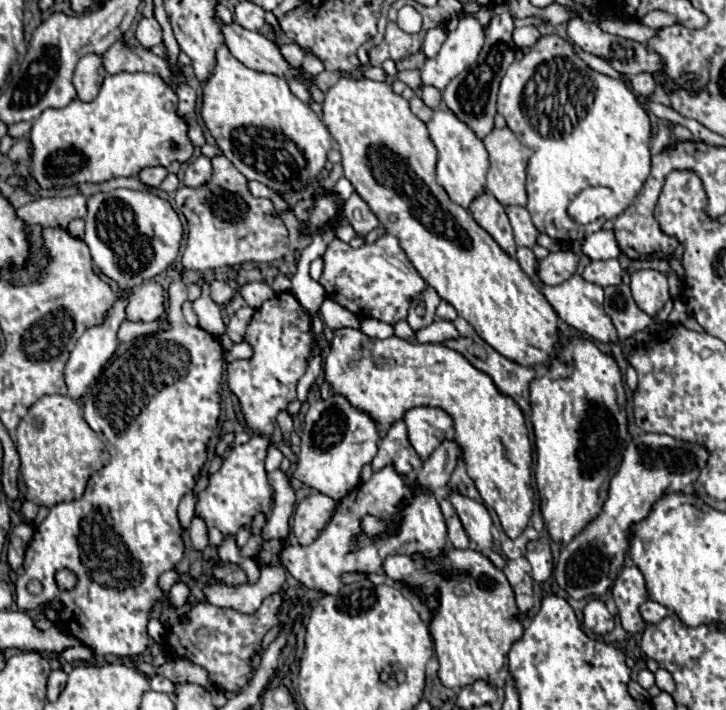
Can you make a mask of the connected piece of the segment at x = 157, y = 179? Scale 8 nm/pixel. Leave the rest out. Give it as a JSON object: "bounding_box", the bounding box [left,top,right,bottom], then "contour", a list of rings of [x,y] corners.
{"bounding_box":[139,166,167,188],"contour":[[[157,166],[157,168],[143,168],[143,170],[139,172],[141,182],[147,184],[147,186],[151,186],[151,188],[157,188],[157,186],[163,182],[165,176],[167,176],[167,170],[165,170],[163,166]]]}

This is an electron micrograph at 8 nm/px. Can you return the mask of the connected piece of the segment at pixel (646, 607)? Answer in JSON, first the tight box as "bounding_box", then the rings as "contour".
{"bounding_box":[639,598,667,624],"contour":[[[651,598],[647,602],[643,602],[639,610],[641,610],[643,620],[649,622],[649,624],[657,624],[657,622],[661,622],[667,616],[667,608],[663,604],[651,600]]]}

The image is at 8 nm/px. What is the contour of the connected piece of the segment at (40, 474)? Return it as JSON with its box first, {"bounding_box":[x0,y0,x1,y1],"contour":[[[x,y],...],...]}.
{"bounding_box":[17,394,107,508],"contour":[[[59,394],[41,396],[23,416],[23,420],[17,426],[17,452],[21,456],[21,476],[27,484],[27,500],[49,508],[59,502],[79,498],[87,486],[89,476],[107,462],[107,452],[103,450],[103,442],[85,422],[81,408],[69,396],[59,396]]]}

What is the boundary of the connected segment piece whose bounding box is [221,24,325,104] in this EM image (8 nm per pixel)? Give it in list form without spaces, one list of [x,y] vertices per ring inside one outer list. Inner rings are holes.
[[[223,24],[221,30],[223,30],[225,44],[227,44],[227,48],[231,50],[231,54],[233,54],[239,62],[243,62],[247,68],[253,68],[253,70],[265,72],[265,74],[275,74],[275,76],[285,78],[285,80],[297,80],[297,82],[301,82],[301,84],[307,86],[307,90],[309,90],[309,94],[311,94],[311,98],[313,98],[315,102],[323,104],[325,92],[313,82],[313,76],[311,76],[309,72],[305,72],[303,68],[291,66],[291,64],[283,58],[279,46],[277,46],[271,38],[267,38],[267,36],[263,36],[263,34],[259,34],[259,32],[253,32],[253,30],[245,30],[245,28],[241,28],[239,24]]]

